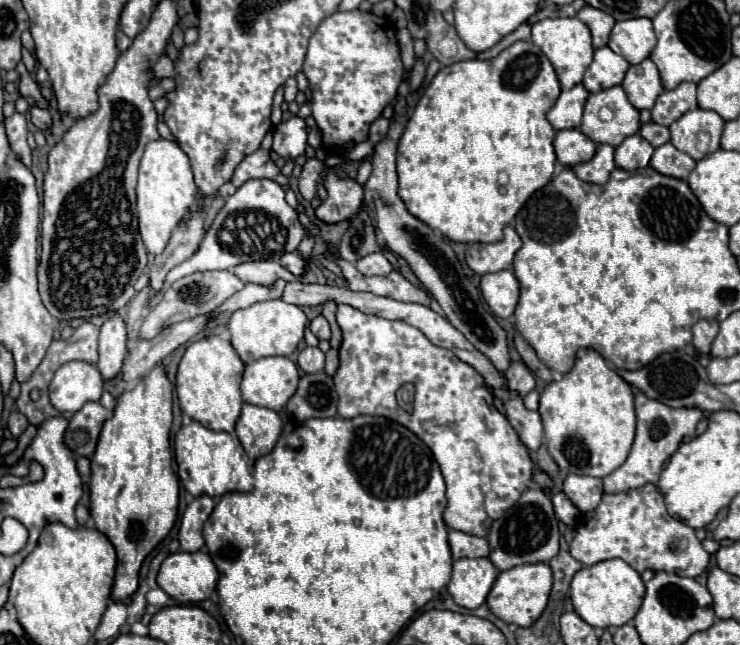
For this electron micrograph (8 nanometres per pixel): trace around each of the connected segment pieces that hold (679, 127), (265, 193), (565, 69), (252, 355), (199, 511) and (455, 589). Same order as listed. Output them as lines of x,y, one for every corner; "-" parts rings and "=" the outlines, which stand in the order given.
698,107
670,125
670,143
698,161
720,149
722,129
724,119
718,113
=
270,179
246,181
246,185
242,185
232,197
226,199
226,205
216,215
196,253
182,265
174,267
168,273
166,283
170,285
176,279
192,275
196,271
232,269
248,261
266,261
266,259
276,261
276,255
296,251
302,239
304,239
302,225
298,221
296,211
286,203
282,187
=
566,17
566,19
544,19
532,25
532,43
540,47
540,51
550,59
550,63
556,69
556,75
560,79
562,89
572,89
574,85
582,83
584,71
588,69
594,47
590,39
590,29
578,19
578,17
=
282,299
262,301
246,309
238,309
236,313
232,313
228,321
228,329
232,335
232,347
236,349
236,353
240,355
244,363
252,363
256,359
270,357
270,355
290,357
298,349
298,343
304,337
306,325
308,325
308,317
304,315
304,311
298,305
286,303
=
206,495
196,497
188,509
182,515
182,523
180,523
180,545
184,551
200,551
204,549
204,537
202,537
202,525
204,521
210,517
214,509
214,501
=
486,557
458,559
454,561
448,593
452,595
456,605
466,607
466,609
476,609
486,601
498,573
500,571

